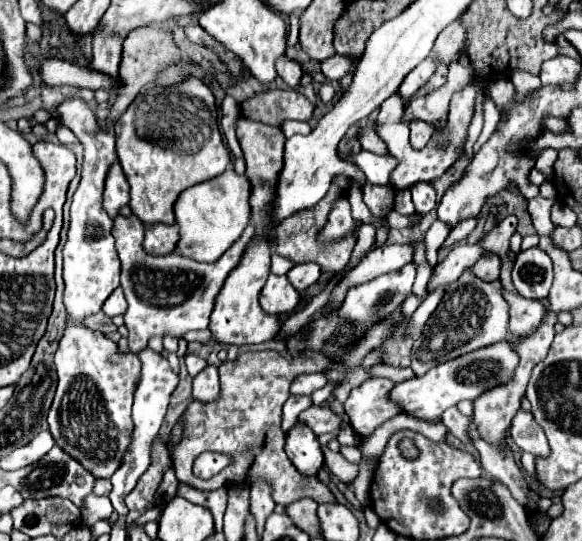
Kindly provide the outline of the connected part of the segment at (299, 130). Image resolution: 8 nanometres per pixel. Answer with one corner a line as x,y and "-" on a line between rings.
287,121
281,125
285,137
293,137
293,135
309,135
311,133
311,127
309,123
303,123
303,121

